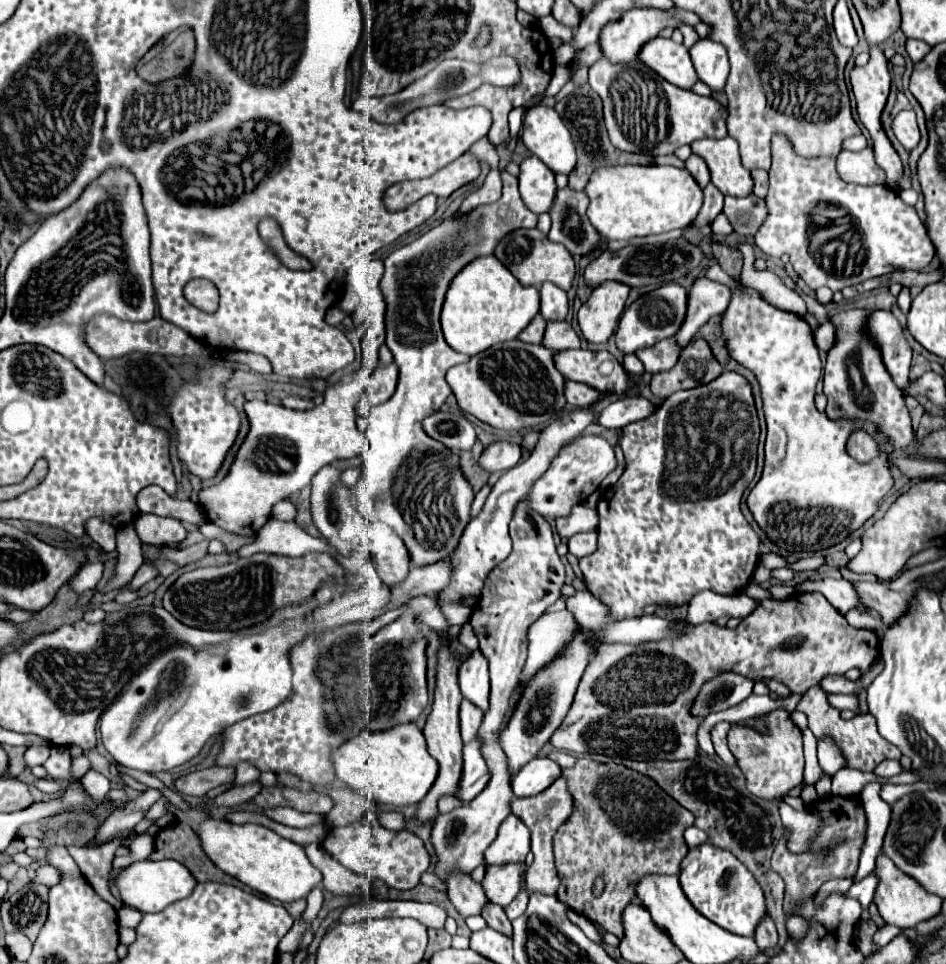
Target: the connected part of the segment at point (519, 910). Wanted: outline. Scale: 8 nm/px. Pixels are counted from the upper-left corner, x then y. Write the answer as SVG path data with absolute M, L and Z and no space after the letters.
M520 892L520 894L504 908L504 912L506 912L508 920L514 920L514 918L518 918L520 914L524 914L526 906L528 906L528 894L526 894L526 892Z

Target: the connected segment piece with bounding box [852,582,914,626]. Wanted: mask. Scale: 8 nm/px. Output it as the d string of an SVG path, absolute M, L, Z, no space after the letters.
M852 582L858 600L866 606L876 610L882 616L884 626L890 626L914 596L914 590L908 592L892 592L888 586L878 582Z

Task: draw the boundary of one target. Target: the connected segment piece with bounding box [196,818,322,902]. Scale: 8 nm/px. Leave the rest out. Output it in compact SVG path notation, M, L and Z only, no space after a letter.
M208 818L198 826L198 840L206 856L226 874L238 878L242 884L248 884L252 890L280 900L294 902L304 898L316 884L322 882L320 870L316 870L304 848L296 842L280 838L274 830L256 826L256 824L232 824L226 820Z

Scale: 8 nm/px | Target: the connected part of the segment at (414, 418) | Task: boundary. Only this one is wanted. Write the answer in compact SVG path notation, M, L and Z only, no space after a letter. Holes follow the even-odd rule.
M506 170L502 172L502 178L504 178L504 188L502 188L502 198L500 198L498 202L494 202L494 204L486 204L486 206L478 206L476 210L472 210L472 214L468 214L468 218L460 218L460 222L456 222L456 216L452 216L452 218L444 220L444 222L442 222L440 226L432 228L430 232L426 232L424 236L420 236L420 238L418 238L416 242L412 242L412 244L408 244L408 246L402 246L402 248L394 250L394 252L392 252L392 254L390 254L390 256L388 256L388 258L384 260L384 266L386 266L386 272L384 272L384 278L382 278L382 290L384 290L384 296L386 296L386 302L388 302L388 310L386 310L386 346L390 348L390 352L392 352L392 356L394 356L394 362L396 362L396 366L398 366L398 370L400 370L402 374L400 374L400 378L398 378L398 388L396 388L394 396L392 396L392 398L390 398L388 402L384 402L384 404L378 404L378 406L374 406L374 408L372 408L372 412L370 412L370 414L366 416L366 422L368 422L368 430L366 430L366 436L368 436L368 450L366 450L366 452L364 452L364 454L362 454L361 456L361 474L358 483L356 484L356 486L354 486L354 498L356 498L356 508L358 508L359 513L361 512L362 520L364 520L364 528L360 530L360 533L366 530L366 526L368 526L368 524L382 524L382 526L386 524L388 528L394 528L394 530L396 530L396 534L398 534L398 536L400 536L400 538L402 538L402 540L406 542L406 546L408 546L408 550L410 550L410 558L412 558L412 562L416 562L418 566L422 566L422 564L426 566L428 562L436 562L436 560L444 558L444 556L432 556L432 552L430 552L430 550L426 550L426 548L440 548L442 544L446 544L446 540L448 540L448 538L452 536L452 532L454 532L454 536L456 536L456 544L458 544L458 540L460 540L460 536L462 536L462 532L464 532L464 528L466 528L466 524L468 524L468 520L470 520L470 518L468 518L468 506L470 506L470 504L472 504L472 500L474 500L474 488L472 488L472 484L470 484L470 482L468 482L468 480L464 478L464 474L462 474L462 468L460 468L460 460L458 460L458 454L456 454L456 452L450 452L450 450L448 450L446 446L442 446L442 444L440 444L438 440L430 438L430 436L428 436L428 434L424 432L424 428L422 428L422 420L424 420L424 418L426 418L428 414L434 414L436 410L440 410L440 408L442 408L442 404L446 402L446 398L448 398L448 396L450 396L450 392L452 392L452 390L450 390L450 386L448 386L448 384L446 384L446 380L444 380L444 374L446 374L446 370L448 370L448 368L452 368L452 366L456 366L456 364L462 364L462 362L466 362L466 360L468 360L468 356L464 356L464 354L460 354L460 352L452 350L452 348L450 348L450 346L446 344L444 336L442 336L442 330L440 330L440 310L442 310L442 302L444 302L444 294L446 294L446 290L448 290L448 286L450 286L450 282L452 282L452 276L456 276L456 274L458 274L458 272L462 270L462 266L466 266L466 264L468 264L468 262L472 262L474 258L480 258L480 256L488 256L488 254L492 254L492 252L494 252L494 248L496 248L496 244L500 242L500 238L504 238L504 236L506 236L506 234L508 234L510 230L516 230L516 228L534 228L534 226L538 224L538 216L536 216L536 214L532 214L532 212L530 212L530 210L528 210L528 208L524 206L524 202L522 202L522 198L520 198L520 192L518 192L518 180L516 180L516 178L512 176L512 174L508 174ZM414 474L422 474L422 476L424 476L424 478L422 478L422 480L420 480L420 482L416 484L416 488L420 488L420 486L424 486L424 488L422 488L422 492L420 492L420 494L418 494L418 490L414 488L414 494L412 494L412 498L414 498L414 502L416 502L416 504L414 504L414 510L418 510L420 518L418 518L418 516L416 516L416 518L412 518L412 520L416 520L416 524L408 524L408 522L406 522L406 518L402 518L402 516L400 516L400 512L398 512L398 508L396 508L396 482L398 482L398 478L404 478L404 476L408 476L408 480L412 480L412 476L414 476Z

